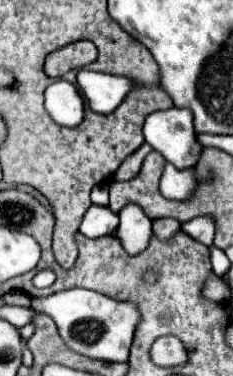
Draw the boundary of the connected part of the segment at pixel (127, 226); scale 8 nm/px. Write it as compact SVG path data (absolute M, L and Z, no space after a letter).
M126 203L126 207L118 215L120 223L116 237L120 239L124 251L128 251L128 255L144 251L152 239L152 221L144 215L142 207L136 203Z

